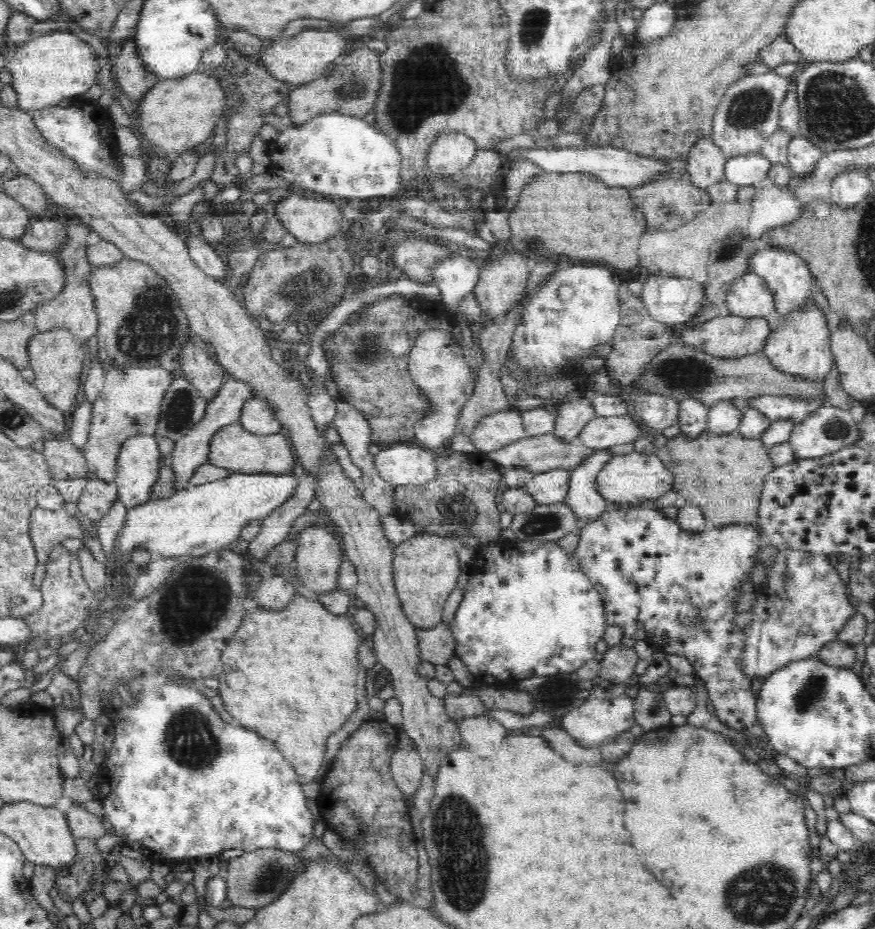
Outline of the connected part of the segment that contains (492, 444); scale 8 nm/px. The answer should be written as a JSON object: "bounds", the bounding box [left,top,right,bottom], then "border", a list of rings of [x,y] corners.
{"bounds":[470,407,527,454],"border":[[[514,407],[500,411],[486,416],[472,430],[470,439],[476,450],[487,454],[527,437],[520,411]]]}

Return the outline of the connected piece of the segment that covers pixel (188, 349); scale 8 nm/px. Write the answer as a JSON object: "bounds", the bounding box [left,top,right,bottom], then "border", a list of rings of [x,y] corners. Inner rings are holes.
{"bounds":[179,343,225,400],"border":[[[186,343],[181,350],[179,372],[188,379],[204,399],[211,400],[225,383],[225,370],[206,349]]]}

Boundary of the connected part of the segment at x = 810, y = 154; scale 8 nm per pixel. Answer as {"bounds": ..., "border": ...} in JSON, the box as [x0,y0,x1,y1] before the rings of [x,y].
{"bounds":[787,135,824,178],"border":[[[799,135],[788,144],[787,156],[792,175],[802,178],[812,174],[824,152]]]}

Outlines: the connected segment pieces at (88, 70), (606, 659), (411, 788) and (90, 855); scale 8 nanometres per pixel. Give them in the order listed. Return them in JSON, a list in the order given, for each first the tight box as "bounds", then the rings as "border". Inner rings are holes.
[{"bounds":[6,31,98,111],"border":[[[53,31],[25,45],[6,48],[7,68],[12,75],[18,106],[23,111],[56,106],[64,98],[78,97],[97,84],[98,61],[91,45],[70,31]]]},{"bounds":[599,645,640,688],"border":[[[624,645],[610,647],[599,662],[601,670],[599,678],[602,684],[617,688],[626,680],[636,674],[636,664],[640,657],[636,655],[634,648],[627,648]]]},{"bounds":[390,730,427,802],"border":[[[404,730],[398,733],[398,738],[390,763],[391,775],[394,784],[401,790],[403,799],[408,802],[420,788],[427,764],[423,762],[415,742]]]},{"bounds":[55,839,102,902],"border":[[[74,839],[76,856],[70,864],[57,869],[55,888],[58,895],[72,902],[80,898],[90,886],[90,880],[97,876],[97,868],[102,862],[102,852],[96,846],[96,839]]]}]

